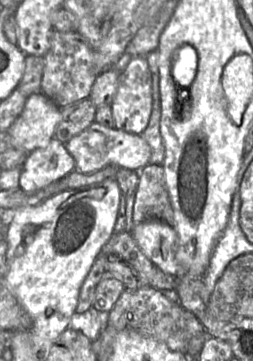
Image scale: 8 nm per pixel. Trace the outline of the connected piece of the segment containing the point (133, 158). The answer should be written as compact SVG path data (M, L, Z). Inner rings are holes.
M97 122L90 124L64 145L75 161L75 170L84 174L93 173L106 166L139 171L150 164L151 149L142 135L107 128Z

